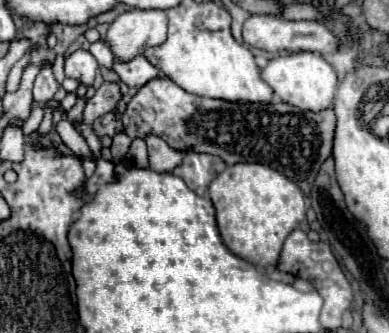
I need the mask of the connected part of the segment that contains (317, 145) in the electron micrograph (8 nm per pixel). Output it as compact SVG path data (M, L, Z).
M164 76L150 80L136 92L122 114L122 122L130 138L154 134L176 150L216 154L226 164L256 162L272 166L296 182L304 196L310 196L320 166L332 156L336 116L330 108L316 114L304 112L280 98L274 98L270 104L232 104L226 100L202 98L188 94Z

